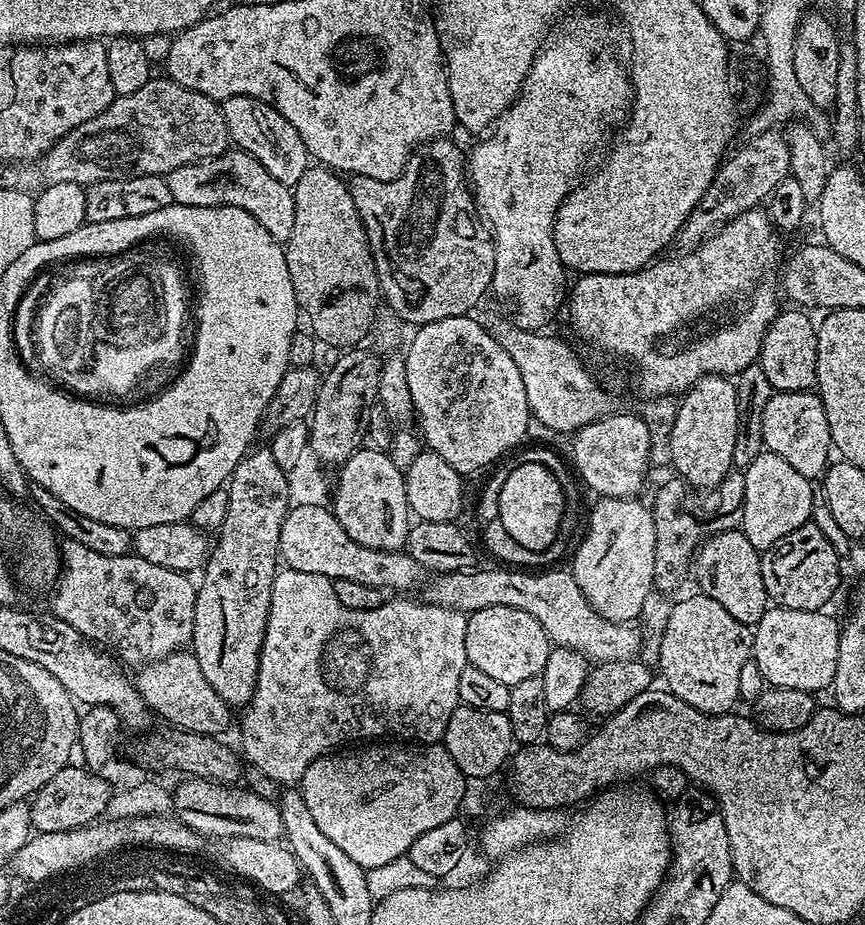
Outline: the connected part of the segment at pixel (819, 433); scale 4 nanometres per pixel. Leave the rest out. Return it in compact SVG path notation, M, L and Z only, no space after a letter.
M815 391L773 392L770 402L766 402L762 410L762 438L767 451L790 462L790 466L808 480L819 481L828 471L828 455L834 452L830 422L826 422L826 410Z

